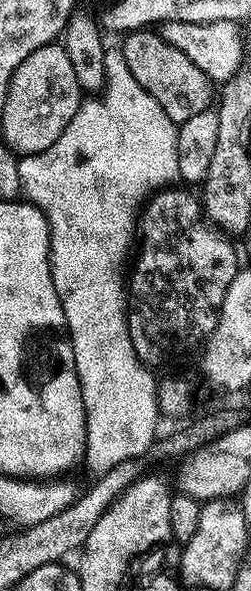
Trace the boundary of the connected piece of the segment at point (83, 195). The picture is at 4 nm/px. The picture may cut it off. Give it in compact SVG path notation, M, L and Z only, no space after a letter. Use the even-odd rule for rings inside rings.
M107 48L104 55L104 71L106 72L106 87L102 95L104 96L102 101L94 101L98 99L83 100L82 106L76 111L76 115L72 119L72 123L68 123L68 127L64 127L64 135L60 135L60 139L56 139L56 143L52 143L52 147L48 147L48 151L23 156L18 163L20 179L22 180L22 193L29 198L37 209L41 209L46 221L50 224L50 270L54 276L54 286L56 287L56 295L60 299L60 307L64 311L66 332L70 335L72 351L76 359L76 375L80 379L80 391L82 392L84 411L86 412L86 452L84 461L85 464L90 464L95 469L95 474L98 475L106 473L112 467L116 467L116 463L137 461L145 458L150 452L151 445L156 440L154 432L158 429L158 417L160 418L158 407L159 382L154 381L153 375L150 374L153 372L142 364L142 361L138 358L138 350L132 347L132 339L128 335L128 327L126 326L126 296L122 281L118 279L118 268L121 267L126 252L128 252L128 257L132 246L135 244L136 216L140 211L140 204L146 198L157 193L158 190L173 186L179 180L178 156L176 155L178 125L172 119L168 119L168 115L164 115L164 107L160 107L160 103L156 103L156 99L152 99L152 95L148 95L140 87L140 83L136 83L132 71L128 71L128 63L124 63L121 48Z

